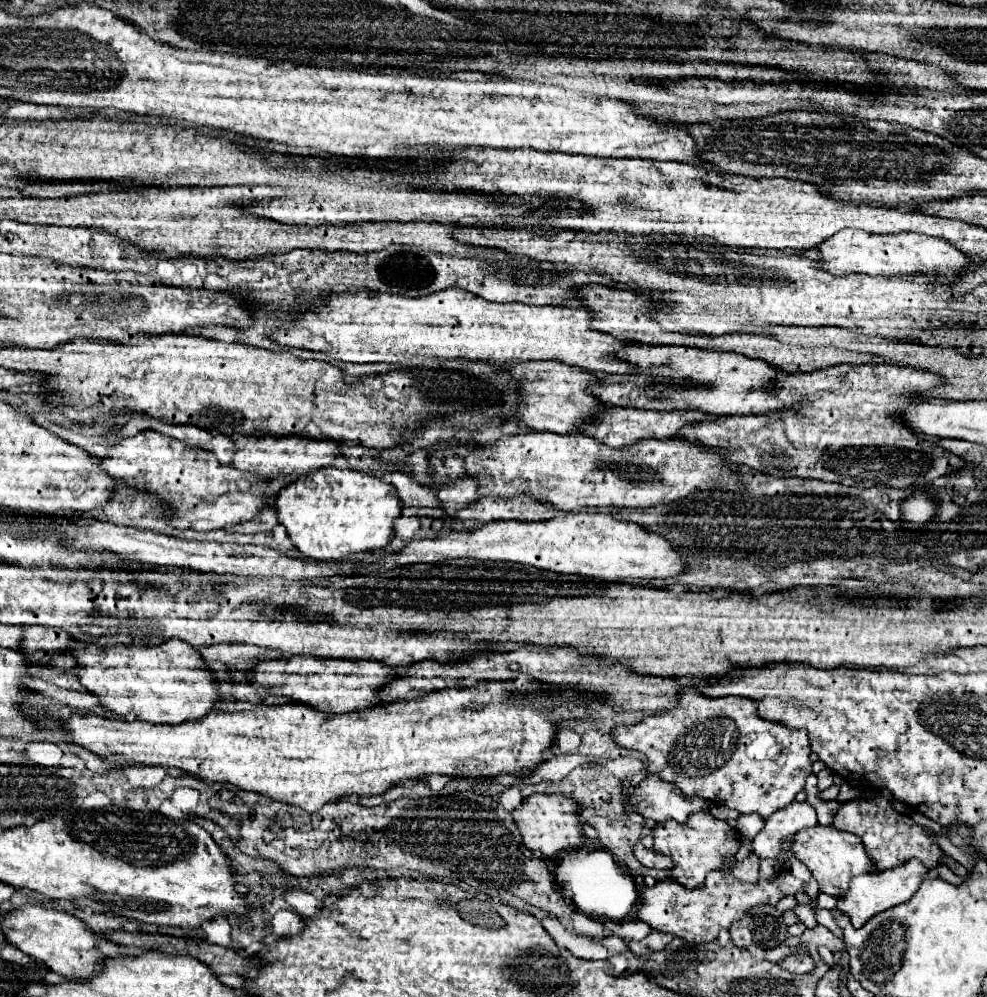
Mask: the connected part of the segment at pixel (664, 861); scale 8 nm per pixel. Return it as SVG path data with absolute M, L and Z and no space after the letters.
M640 841L634 845L634 857L644 865L644 867L654 867L654 869L672 869L672 859L668 855L662 855L654 849L646 849Z

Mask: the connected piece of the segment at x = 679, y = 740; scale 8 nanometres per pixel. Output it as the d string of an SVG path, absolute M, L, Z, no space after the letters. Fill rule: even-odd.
M694 689L680 693L680 705L664 711L660 717L648 717L636 725L618 725L612 735L620 747L642 751L650 765L648 773L660 775L682 789L686 797L702 797L712 803L726 805L738 813L758 813L764 819L790 805L798 791L804 789L806 777L812 773L810 742L805 729L790 729L784 723L768 721L758 715L758 703L746 697L704 697Z

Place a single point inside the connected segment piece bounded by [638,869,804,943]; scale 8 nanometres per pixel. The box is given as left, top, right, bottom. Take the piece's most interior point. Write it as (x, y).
(698, 915)

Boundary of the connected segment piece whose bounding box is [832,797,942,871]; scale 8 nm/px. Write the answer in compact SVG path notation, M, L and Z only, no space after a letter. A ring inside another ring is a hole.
M860 797L860 799L848 801L838 811L832 825L840 831L850 831L850 833L858 835L864 843L868 857L872 859L872 863L878 871L892 869L892 867L900 865L900 861L906 861L912 857L920 859L924 865L928 865L928 869L932 869L940 861L942 851L940 851L938 843L928 835L928 831L924 827L916 825L908 815L896 813L890 807L888 797L872 797L872 799Z

